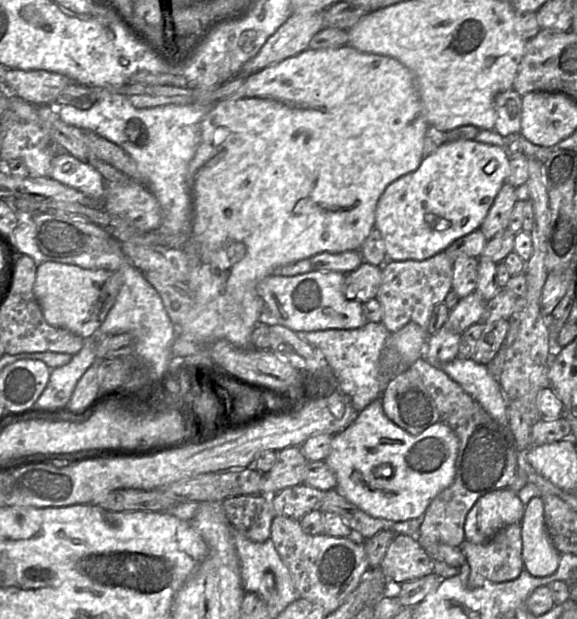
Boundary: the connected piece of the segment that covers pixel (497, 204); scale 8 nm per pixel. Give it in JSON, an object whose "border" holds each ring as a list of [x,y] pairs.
{"border":[[[506,182],[479,228],[488,241],[508,228],[509,218],[517,201],[516,188]]]}

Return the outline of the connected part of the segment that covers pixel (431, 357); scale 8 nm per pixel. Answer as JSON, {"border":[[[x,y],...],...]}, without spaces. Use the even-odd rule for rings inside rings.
{"border":[[[443,326],[436,333],[429,335],[424,358],[432,366],[439,366],[452,361],[458,355],[461,334]]]}

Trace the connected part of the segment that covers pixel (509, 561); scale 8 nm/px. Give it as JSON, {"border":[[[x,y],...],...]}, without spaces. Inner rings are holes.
{"border":[[[521,522],[499,530],[491,539],[475,544],[464,540],[462,549],[470,565],[469,586],[481,586],[485,581],[502,583],[515,580],[523,570]]]}

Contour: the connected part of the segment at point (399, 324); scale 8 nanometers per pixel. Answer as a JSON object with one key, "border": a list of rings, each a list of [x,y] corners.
{"border":[[[442,251],[425,260],[387,260],[381,268],[382,281],[376,299],[383,308],[382,324],[390,333],[399,331],[409,322],[427,331],[435,305],[444,302],[452,290],[453,260]]]}

